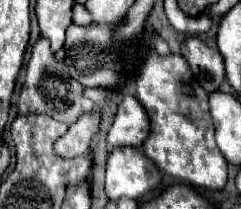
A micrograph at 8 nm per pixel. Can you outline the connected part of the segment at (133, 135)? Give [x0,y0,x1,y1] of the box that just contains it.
[107,96,151,148]

